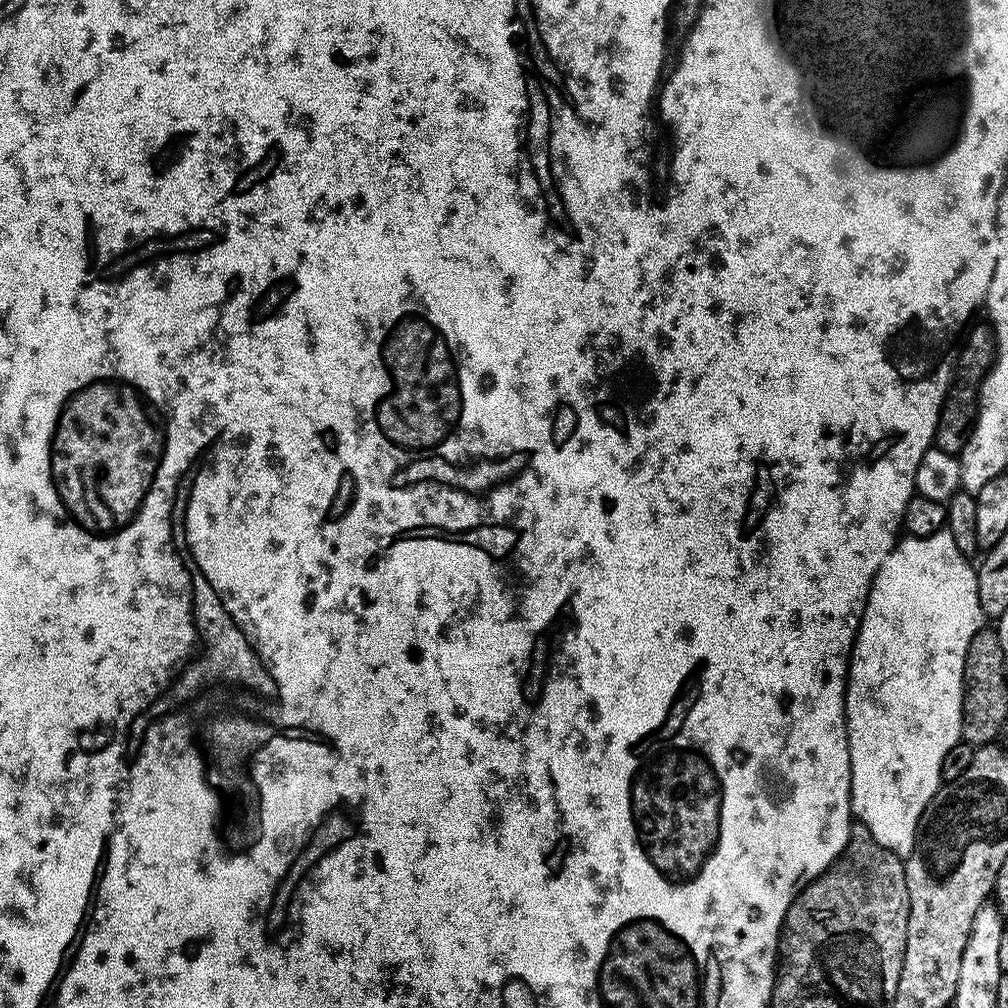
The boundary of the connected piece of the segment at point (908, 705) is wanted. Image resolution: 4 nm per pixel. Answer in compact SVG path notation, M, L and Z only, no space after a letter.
M935 532L926 538L905 535L897 539L887 558L882 562L878 574L874 574L874 582L870 586L868 601L860 619L860 629L856 631L856 641L852 647L852 659L848 661L848 686L844 689L844 722L848 726L848 749L850 750L850 798L852 814L859 823L870 830L874 842L886 846L894 855L907 858L916 845L916 831L920 825L926 806L940 789L943 759L950 748L961 743L960 727L962 726L962 698L964 697L964 663L966 650L970 646L970 638L985 627L986 617L982 614L982 606L975 602L964 604L964 576L956 572L958 553L955 548L946 546L944 532Z

